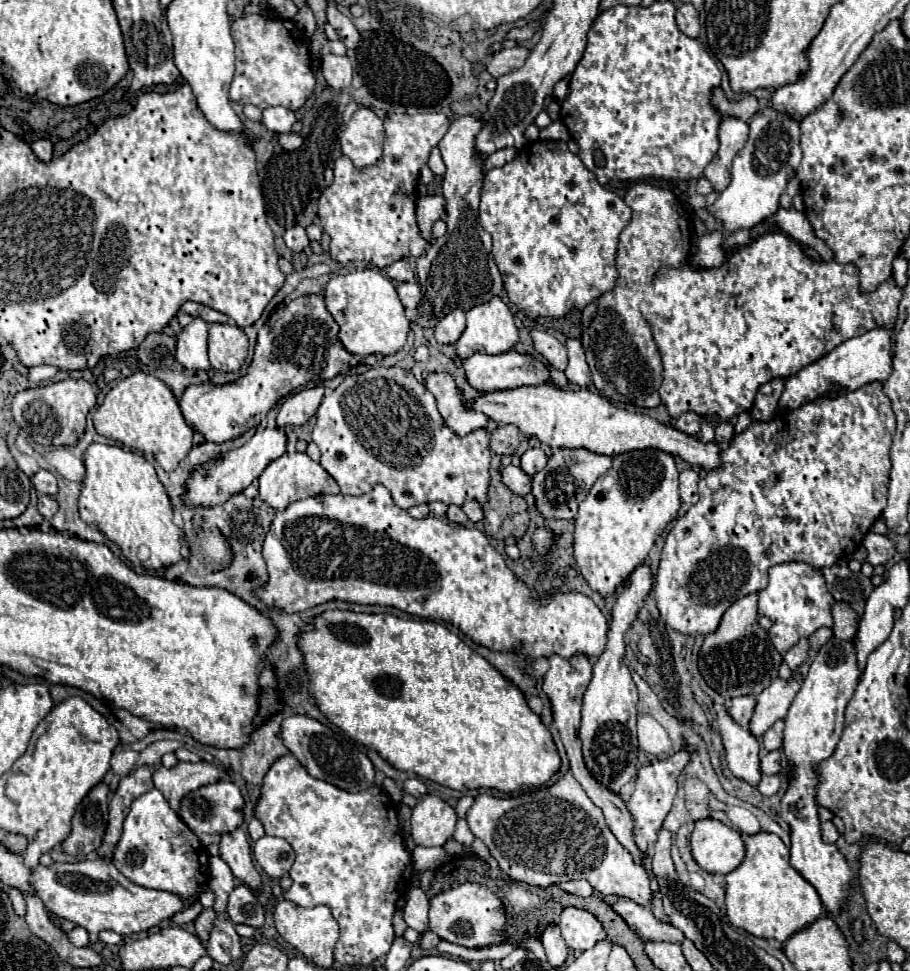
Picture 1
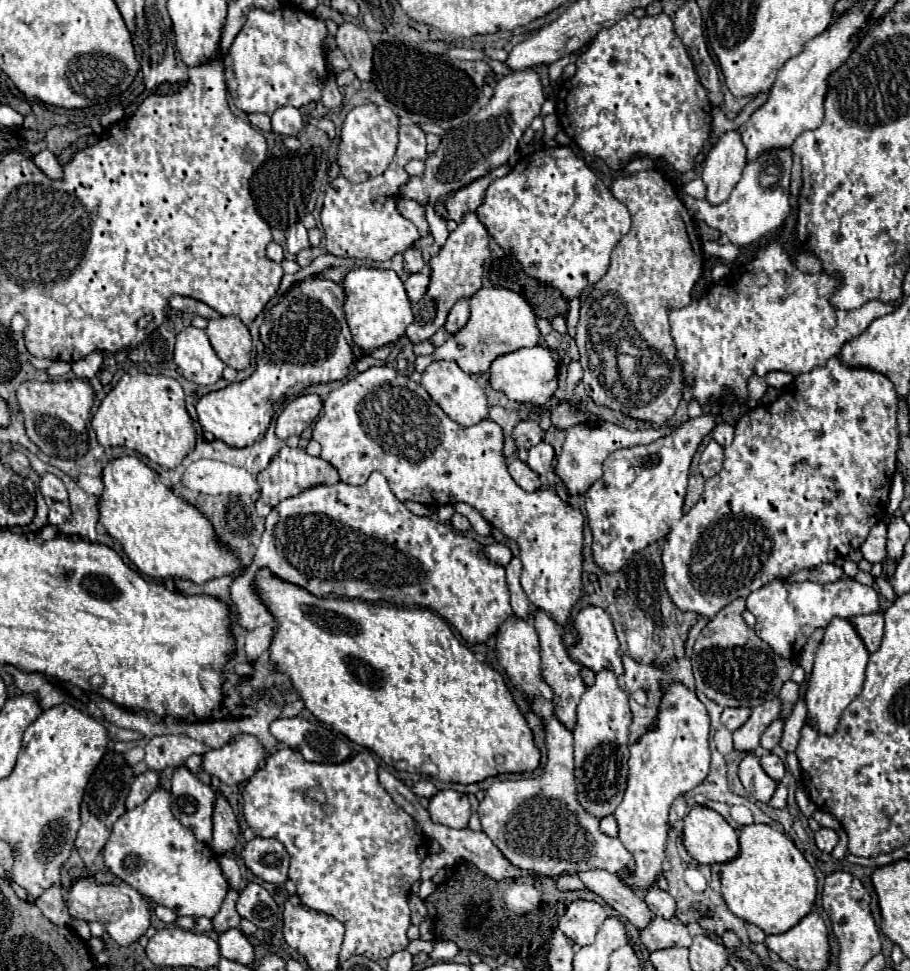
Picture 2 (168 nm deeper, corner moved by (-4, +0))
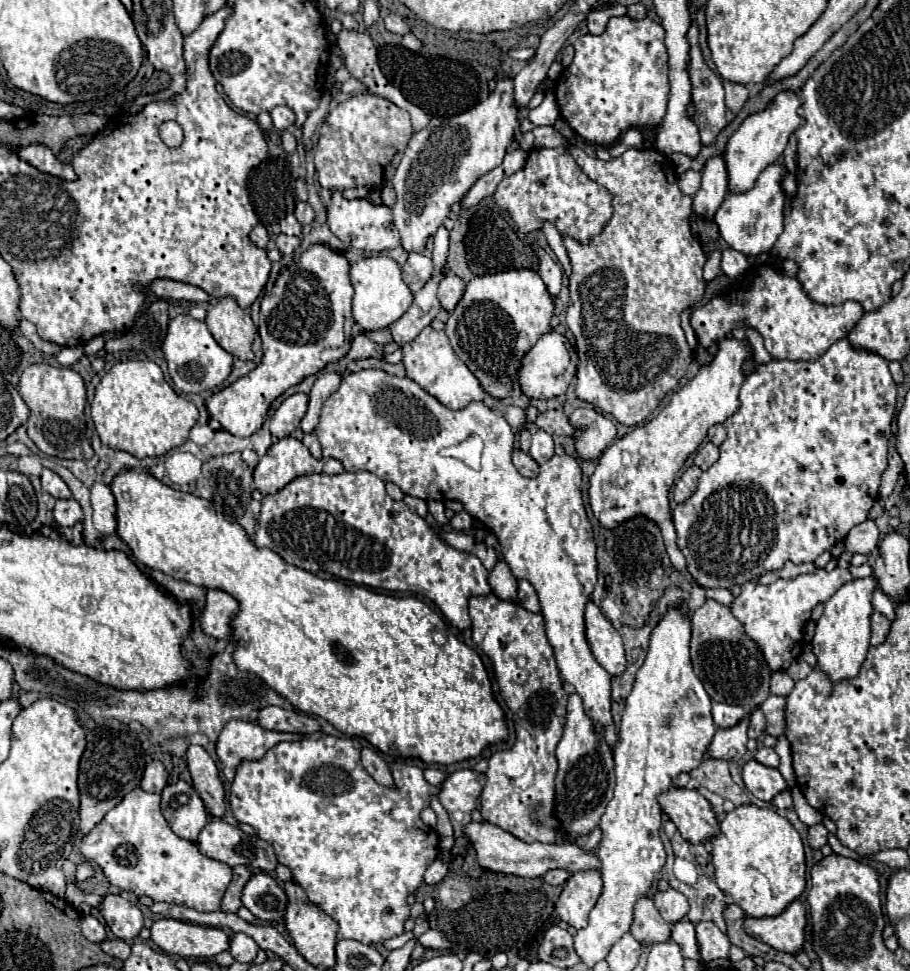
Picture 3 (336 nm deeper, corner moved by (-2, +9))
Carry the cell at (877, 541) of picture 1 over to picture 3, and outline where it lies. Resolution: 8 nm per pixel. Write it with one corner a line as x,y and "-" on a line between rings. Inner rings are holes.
866,520
858,526
854,526
848,536
844,538
844,546
848,552
858,552
858,554
870,554
878,546
878,526
874,520

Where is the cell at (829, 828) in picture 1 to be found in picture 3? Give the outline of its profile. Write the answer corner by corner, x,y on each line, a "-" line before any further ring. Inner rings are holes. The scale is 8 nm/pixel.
814,824
810,826
810,832
808,832
808,844
810,848
814,850
820,850
828,840
828,830
824,828
824,824

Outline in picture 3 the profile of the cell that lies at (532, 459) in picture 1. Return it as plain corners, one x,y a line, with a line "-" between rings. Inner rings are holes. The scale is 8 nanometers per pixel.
536,430
532,434
532,444
530,444
530,456
538,462
544,464
546,460
550,460
550,456
554,456
554,442
552,436
544,430

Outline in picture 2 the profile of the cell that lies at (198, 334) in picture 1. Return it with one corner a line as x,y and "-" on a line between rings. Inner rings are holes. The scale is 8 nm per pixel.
186,327
176,335
174,363
184,379
198,385
212,385
222,377
224,363
212,349
206,331

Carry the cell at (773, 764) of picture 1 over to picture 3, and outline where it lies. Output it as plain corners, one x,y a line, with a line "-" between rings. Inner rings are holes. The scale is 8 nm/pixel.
758,748
754,758
756,758
760,764
768,766
768,768
776,768
776,766
780,764
780,760
778,760
778,754
776,754
772,748

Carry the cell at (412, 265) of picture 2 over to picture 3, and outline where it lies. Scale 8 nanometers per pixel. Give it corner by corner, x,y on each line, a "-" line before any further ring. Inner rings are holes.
504,78
498,80
496,90
472,110
458,118
432,118
424,130
412,134
402,162
392,176
398,198
392,208
394,224
406,252
422,254
426,240
444,222
452,204
460,202
480,176
502,164
516,126
520,126
520,108
514,100
514,80

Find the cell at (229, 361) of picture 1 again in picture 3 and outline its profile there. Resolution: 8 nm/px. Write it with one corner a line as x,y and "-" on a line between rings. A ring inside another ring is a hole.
234,298
218,300
206,316
206,324
214,340
232,356
240,360
252,360
254,342
254,322
246,310
242,310

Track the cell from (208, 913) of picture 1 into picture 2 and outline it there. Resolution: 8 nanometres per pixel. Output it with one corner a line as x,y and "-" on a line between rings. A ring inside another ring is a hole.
230,889
230,891
228,891
228,895
226,895
222,907
220,907
220,911
218,911
216,917
212,919
216,933
224,933
224,931
228,931
228,929
232,929
232,927
240,927
242,917
240,917
238,911
236,911
238,895
240,895
240,889

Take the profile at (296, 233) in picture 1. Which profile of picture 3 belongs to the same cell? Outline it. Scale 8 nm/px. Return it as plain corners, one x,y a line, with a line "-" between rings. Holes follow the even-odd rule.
288,214
288,216
280,222
280,228
282,228
282,234
288,234
288,236
302,236
302,224
296,220
294,214

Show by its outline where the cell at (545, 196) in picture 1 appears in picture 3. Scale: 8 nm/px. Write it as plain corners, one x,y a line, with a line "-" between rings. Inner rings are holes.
566,146
530,150
526,164
512,176
504,178
492,198
498,208
510,214
522,234
538,232
544,222
552,222
562,236
570,236
580,244
590,244
614,214
614,196
610,196
600,184
594,184
594,180
574,164

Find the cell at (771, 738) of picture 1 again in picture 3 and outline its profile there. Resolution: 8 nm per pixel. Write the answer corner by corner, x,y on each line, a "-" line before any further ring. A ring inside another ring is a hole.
756,708
752,712
752,720
750,720
750,730
748,730
748,736
750,738
758,738
766,732
766,718
764,718
764,712
760,708

